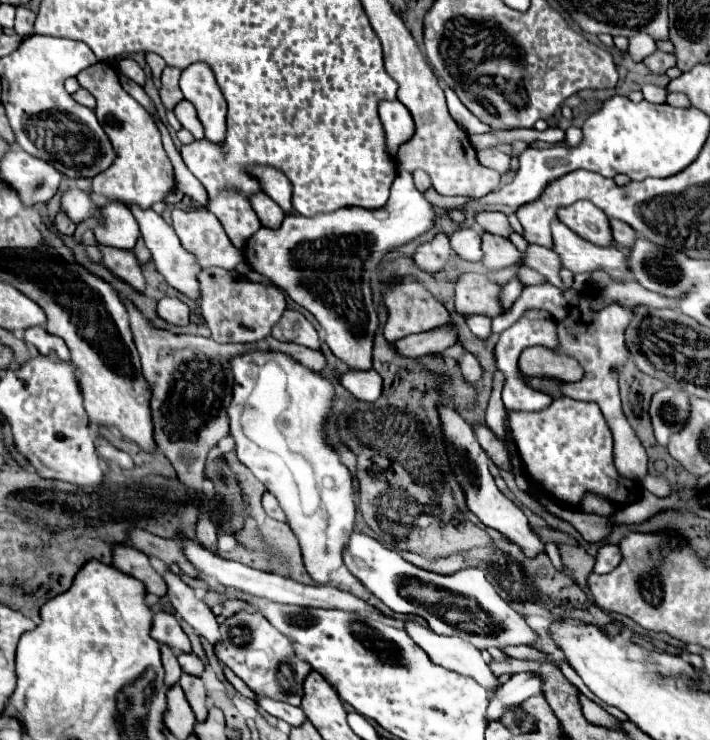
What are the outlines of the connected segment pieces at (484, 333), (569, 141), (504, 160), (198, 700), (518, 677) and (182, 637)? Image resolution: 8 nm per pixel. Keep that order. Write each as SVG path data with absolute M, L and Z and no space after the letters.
M467 316L467 326L479 340L489 340L491 336L491 318L487 316Z
M567 128L567 130L565 130L565 140L563 140L561 144L573 148L573 146L579 146L581 140L583 140L583 134L581 134L579 128Z
M487 148L487 150L477 150L477 158L483 166L489 166L493 170L497 170L499 174L509 174L511 172L511 156L507 156L505 152L497 150L497 148Z
M183 674L181 680L179 680L185 696L187 696L187 702L191 704L193 712L195 712L195 718L197 722L203 722L207 718L207 706L205 706L205 686L201 682L201 678L197 676L189 676L189 674Z
M521 672L511 676L509 682L503 684L503 688L491 696L489 708L487 708L487 720L499 720L503 714L503 708L523 704L527 698L541 694L543 682L539 676L531 676L531 672Z
M159 612L153 616L153 628L151 628L151 636L159 642L159 644L167 644L169 648L173 648L173 652L183 654L183 652L191 652L191 644L187 634L181 630L177 618L173 614L165 614Z

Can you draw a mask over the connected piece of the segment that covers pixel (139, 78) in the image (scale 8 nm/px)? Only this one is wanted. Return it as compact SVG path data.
M119 58L119 60L117 60L117 68L119 68L119 72L121 72L123 76L127 76L127 78L131 78L133 82L137 82L139 86L143 86L143 82L145 82L145 72L143 72L143 68L141 68L133 58Z

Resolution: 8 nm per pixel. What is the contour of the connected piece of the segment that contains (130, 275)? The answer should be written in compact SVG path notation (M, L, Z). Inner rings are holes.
M99 246L101 254L103 254L103 264L107 268L113 270L113 274L117 274L119 278L123 278L127 284L131 284L137 290L145 290L145 278L141 272L141 264L137 260L137 256L127 250L117 250L117 248L107 248L107 246Z

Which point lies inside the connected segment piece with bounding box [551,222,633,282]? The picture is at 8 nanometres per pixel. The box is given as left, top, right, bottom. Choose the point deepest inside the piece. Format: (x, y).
(578, 255)

